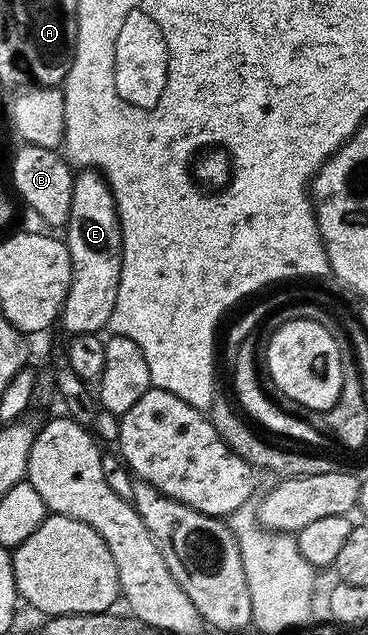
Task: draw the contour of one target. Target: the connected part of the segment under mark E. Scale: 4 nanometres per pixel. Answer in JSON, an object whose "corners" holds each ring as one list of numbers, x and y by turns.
{"corners":[[80,171,72,182,72,207,66,226,66,244,70,263,72,264,72,283,68,298,64,300,64,310,60,312,59,328,64,328,68,335,77,337,87,333,99,334,100,328,108,325,110,315,114,311,114,303,118,299,118,283,122,271,122,227,120,216,116,210,116,200,110,191,108,182,95,171]]}

